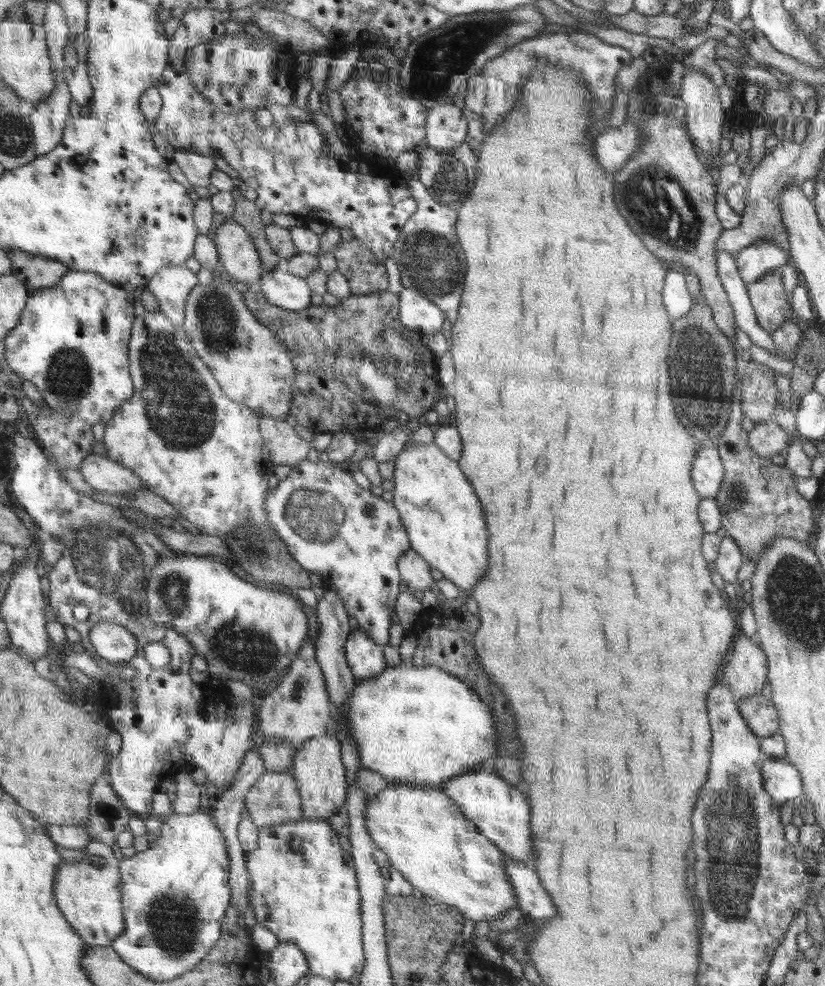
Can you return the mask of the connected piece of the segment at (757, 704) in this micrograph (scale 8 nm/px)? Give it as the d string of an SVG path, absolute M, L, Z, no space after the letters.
M756 693L742 698L738 706L750 730L759 738L772 736L780 729L780 714L772 698L768 699L762 693Z

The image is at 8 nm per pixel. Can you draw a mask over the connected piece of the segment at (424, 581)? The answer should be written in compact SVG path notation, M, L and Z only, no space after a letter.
M408 549L398 564L401 570L402 582L408 591L430 589L433 578L431 565L414 549Z

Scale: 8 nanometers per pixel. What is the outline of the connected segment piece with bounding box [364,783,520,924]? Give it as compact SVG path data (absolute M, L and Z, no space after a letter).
M393 783L368 800L364 815L372 842L387 854L390 866L402 873L416 894L456 907L474 923L489 924L513 908L520 910L506 874L504 851L465 817L443 787Z

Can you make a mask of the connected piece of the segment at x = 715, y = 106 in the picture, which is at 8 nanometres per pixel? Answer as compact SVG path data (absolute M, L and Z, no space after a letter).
M692 66L685 67L683 75L681 92L682 100L686 103L686 126L698 145L698 150L702 152L702 156L716 155L720 149L720 132L724 124L724 107L718 98L718 88L712 84L712 80L704 72Z

